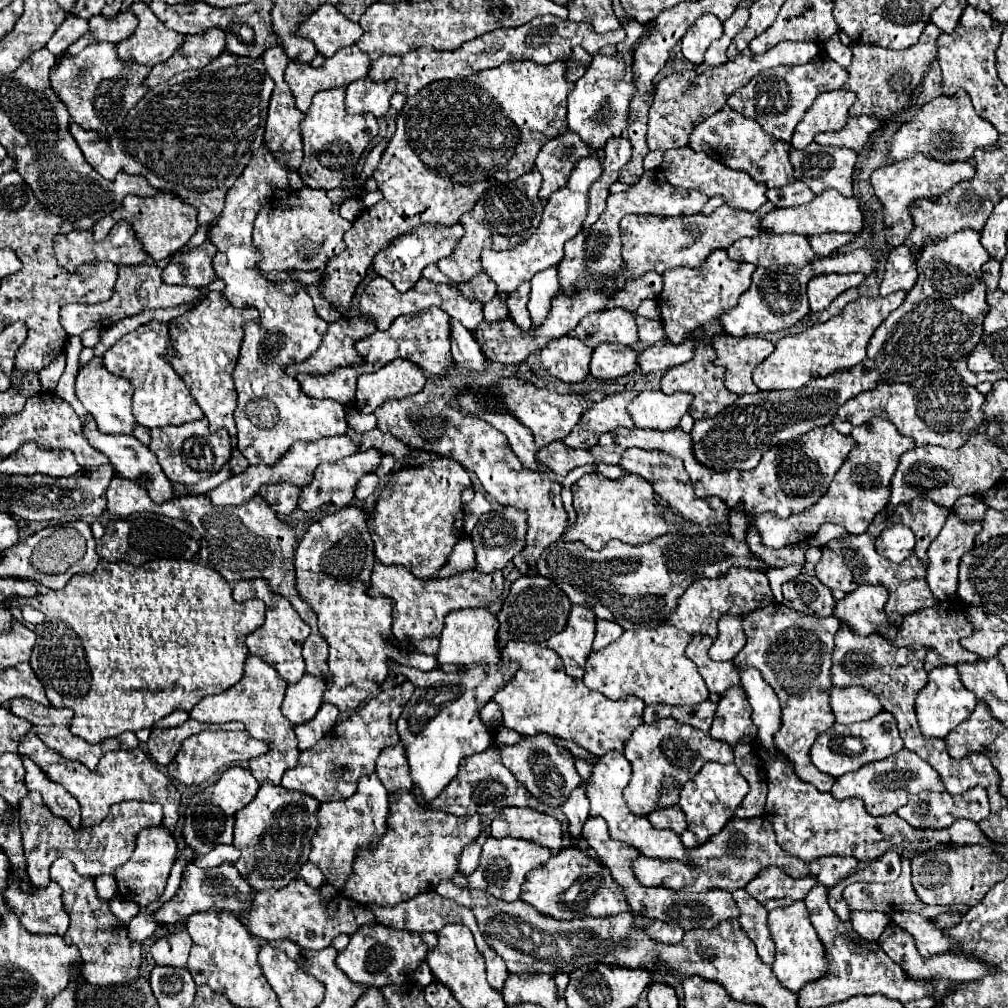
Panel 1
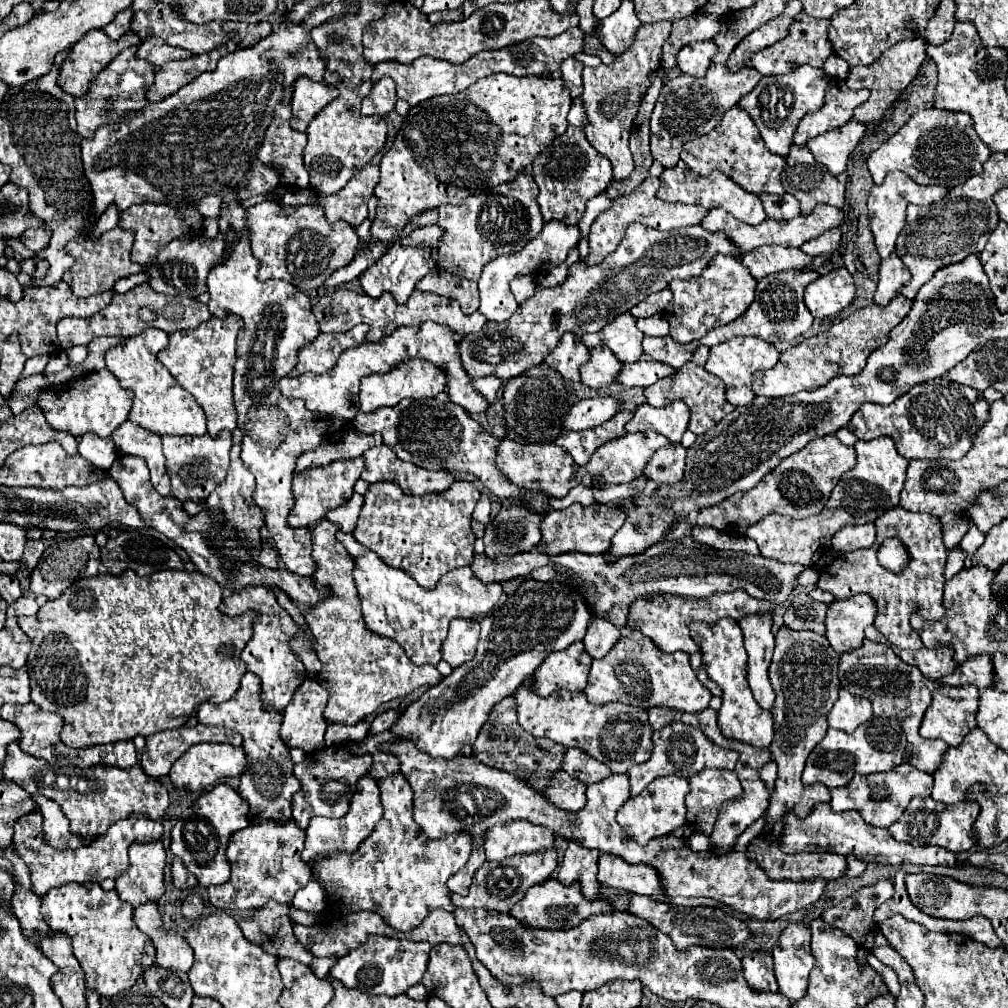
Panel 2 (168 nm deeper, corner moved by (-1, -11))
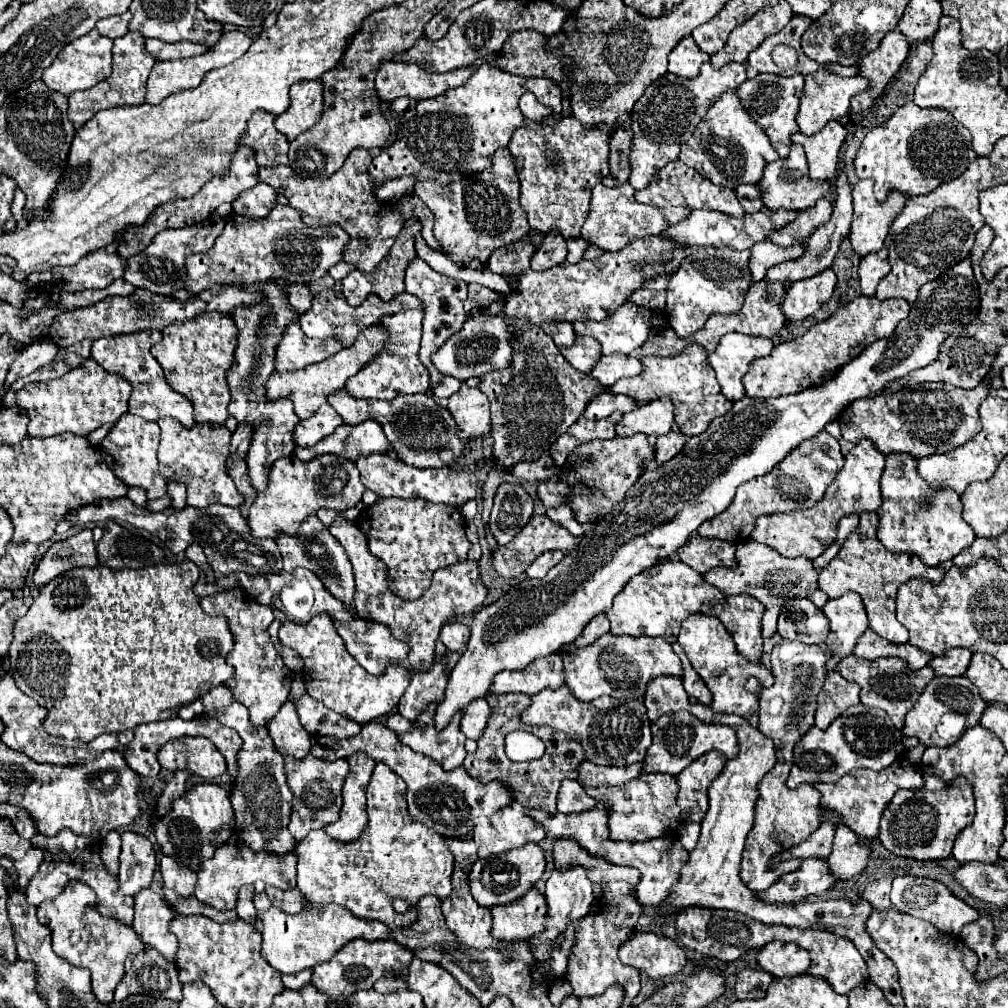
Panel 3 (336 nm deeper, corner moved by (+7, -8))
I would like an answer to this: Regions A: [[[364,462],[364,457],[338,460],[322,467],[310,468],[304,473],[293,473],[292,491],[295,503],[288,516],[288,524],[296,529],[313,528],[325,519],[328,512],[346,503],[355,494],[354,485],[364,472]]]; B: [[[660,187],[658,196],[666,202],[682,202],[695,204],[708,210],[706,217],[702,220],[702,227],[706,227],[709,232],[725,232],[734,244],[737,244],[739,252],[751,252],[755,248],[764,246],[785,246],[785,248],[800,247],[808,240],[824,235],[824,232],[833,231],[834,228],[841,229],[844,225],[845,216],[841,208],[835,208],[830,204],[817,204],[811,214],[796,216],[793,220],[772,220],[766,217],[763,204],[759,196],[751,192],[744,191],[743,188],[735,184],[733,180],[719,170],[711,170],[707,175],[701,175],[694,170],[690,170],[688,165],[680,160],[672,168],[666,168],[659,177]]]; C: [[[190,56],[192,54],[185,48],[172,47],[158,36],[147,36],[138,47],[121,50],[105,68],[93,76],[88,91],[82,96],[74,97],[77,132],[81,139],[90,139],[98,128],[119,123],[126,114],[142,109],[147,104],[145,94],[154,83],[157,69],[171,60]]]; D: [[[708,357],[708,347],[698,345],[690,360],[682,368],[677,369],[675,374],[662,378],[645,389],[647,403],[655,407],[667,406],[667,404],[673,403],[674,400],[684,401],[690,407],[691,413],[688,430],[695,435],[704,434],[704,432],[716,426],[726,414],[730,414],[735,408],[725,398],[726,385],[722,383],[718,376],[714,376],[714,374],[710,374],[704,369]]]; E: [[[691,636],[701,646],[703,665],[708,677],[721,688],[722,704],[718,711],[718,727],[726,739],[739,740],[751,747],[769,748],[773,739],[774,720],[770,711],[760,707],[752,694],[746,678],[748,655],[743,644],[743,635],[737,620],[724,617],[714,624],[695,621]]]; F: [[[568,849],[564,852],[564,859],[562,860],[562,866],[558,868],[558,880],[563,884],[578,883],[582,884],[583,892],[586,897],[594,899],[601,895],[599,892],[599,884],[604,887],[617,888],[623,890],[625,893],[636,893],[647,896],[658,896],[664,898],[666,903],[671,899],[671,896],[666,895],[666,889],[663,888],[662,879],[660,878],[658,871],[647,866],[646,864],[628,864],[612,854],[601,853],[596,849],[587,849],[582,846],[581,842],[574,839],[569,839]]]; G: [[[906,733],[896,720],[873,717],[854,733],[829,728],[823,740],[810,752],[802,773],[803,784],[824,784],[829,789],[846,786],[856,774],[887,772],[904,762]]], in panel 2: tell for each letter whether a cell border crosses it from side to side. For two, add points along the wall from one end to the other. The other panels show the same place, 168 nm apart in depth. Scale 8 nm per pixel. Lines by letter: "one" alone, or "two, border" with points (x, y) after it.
A: one
B: two, border (708, 210), (721, 206), (739, 220), (750, 224), (757, 224), (766, 218)
C: two, border (137, 47), (134, 54), (139, 58), (145, 59), (156, 69)
D: one
E: one
F: two, border (600, 852), (597, 859), (596, 872), (596, 878), (600, 883)
G: one

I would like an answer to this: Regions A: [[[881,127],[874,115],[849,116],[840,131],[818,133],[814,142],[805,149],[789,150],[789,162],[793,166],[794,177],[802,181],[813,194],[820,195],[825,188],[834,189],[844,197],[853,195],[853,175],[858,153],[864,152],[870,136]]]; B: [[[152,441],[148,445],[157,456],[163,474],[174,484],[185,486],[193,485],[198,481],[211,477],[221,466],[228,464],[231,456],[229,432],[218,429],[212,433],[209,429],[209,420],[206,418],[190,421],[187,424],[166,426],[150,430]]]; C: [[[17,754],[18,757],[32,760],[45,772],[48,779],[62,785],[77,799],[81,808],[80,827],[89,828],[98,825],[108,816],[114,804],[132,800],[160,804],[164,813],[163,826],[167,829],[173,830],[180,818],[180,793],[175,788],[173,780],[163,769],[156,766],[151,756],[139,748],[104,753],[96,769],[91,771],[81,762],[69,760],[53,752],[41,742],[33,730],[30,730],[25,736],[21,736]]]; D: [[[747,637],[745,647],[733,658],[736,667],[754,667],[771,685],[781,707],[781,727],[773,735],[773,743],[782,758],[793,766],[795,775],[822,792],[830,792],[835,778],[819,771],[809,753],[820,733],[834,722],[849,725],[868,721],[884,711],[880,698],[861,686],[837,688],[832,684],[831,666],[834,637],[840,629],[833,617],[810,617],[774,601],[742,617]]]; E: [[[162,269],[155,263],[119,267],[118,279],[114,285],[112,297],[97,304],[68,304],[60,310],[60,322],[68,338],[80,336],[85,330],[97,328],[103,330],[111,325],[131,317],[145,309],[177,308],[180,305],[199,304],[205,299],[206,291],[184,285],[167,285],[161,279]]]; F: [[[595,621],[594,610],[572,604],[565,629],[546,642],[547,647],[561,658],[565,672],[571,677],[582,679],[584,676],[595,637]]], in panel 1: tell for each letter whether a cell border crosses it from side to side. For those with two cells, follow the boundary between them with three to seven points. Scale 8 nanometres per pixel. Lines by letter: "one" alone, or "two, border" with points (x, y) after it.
A: two, border (814, 142), (826, 146), (851, 148), (857, 153)
B: one
C: one
D: two, border (834, 686), (829, 691), (829, 706), (835, 721)
E: one
F: one

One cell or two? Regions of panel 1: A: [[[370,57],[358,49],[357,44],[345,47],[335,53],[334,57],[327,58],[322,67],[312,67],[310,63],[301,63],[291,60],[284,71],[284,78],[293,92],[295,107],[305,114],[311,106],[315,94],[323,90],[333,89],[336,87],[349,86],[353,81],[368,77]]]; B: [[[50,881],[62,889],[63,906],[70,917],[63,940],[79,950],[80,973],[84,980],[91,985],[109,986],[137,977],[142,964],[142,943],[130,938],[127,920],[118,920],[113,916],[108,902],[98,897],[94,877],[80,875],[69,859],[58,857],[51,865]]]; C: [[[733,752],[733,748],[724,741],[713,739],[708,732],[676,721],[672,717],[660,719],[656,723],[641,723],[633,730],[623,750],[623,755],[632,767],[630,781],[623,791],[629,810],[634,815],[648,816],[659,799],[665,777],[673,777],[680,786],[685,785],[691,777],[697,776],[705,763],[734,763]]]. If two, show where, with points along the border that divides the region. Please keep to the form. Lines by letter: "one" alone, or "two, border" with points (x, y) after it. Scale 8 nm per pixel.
A: one
B: one
C: one

